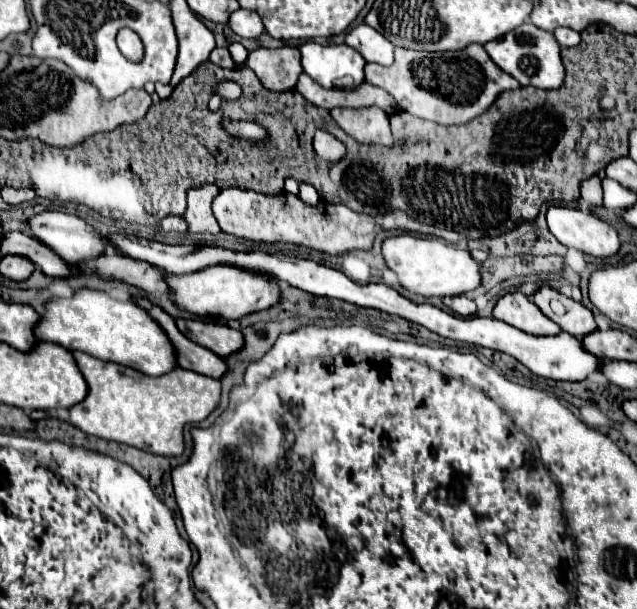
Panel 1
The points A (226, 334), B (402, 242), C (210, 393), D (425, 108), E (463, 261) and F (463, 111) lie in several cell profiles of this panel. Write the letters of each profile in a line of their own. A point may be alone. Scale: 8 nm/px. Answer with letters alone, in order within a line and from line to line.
A
B E
C
D F

